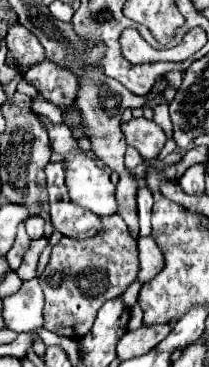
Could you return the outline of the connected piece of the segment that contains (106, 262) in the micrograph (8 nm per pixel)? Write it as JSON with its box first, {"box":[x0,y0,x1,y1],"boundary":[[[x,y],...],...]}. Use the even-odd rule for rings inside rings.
{"box":[37,214,137,338],"boundary":[[[119,214],[101,216],[101,220],[103,232],[97,232],[91,238],[71,240],[63,236],[53,246],[47,266],[37,276],[45,292],[45,328],[59,336],[83,338],[91,330],[101,304],[121,296],[121,292],[137,278],[137,240],[129,236],[127,224]]]}

